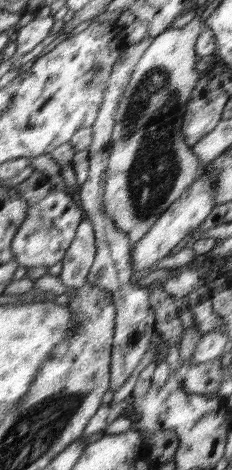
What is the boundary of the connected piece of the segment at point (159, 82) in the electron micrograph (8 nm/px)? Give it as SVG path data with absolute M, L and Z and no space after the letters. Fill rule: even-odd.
M197 16L184 27L169 28L153 38L138 59L114 113L102 204L113 225L128 237L131 248L151 232L160 217L195 183L202 165L184 141L182 131L192 91L200 77L204 77L194 68L195 44L203 29Z

